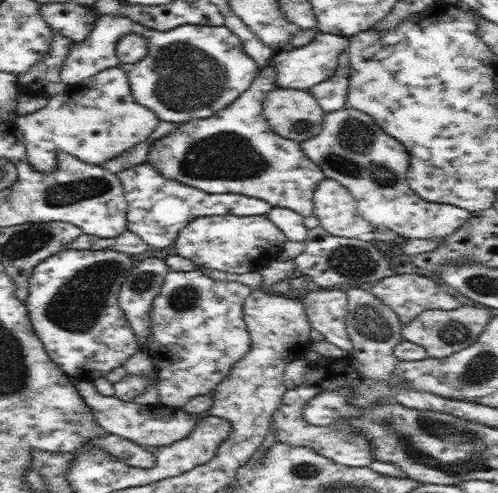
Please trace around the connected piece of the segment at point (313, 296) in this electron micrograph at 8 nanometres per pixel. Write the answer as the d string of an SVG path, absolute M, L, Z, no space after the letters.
M310 288L303 303L311 328L322 333L328 342L350 353L353 342L346 330L347 293L340 289Z

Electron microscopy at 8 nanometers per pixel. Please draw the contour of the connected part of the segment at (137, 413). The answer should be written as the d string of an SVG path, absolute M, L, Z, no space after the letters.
M76 382L80 396L94 413L96 422L108 433L128 439L130 442L153 450L159 446L168 446L186 438L192 432L197 416L188 414L183 407L168 407L164 403L141 405L133 401L120 400L116 395L104 396L93 383Z

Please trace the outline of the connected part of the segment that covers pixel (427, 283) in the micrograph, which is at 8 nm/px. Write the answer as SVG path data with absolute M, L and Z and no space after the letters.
M391 272L389 276L372 284L369 289L396 312L404 326L424 310L454 310L462 305L452 294L442 290L434 280L418 274L394 276Z

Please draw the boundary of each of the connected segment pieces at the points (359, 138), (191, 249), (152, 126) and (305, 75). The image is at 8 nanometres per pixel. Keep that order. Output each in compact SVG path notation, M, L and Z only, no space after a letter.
M347 104L344 109L326 113L322 130L312 138L300 142L306 156L313 160L325 173L324 176L340 182L356 199L359 213L376 228L389 228L405 239L446 238L456 232L471 215L469 210L452 203L440 204L424 200L408 186L407 175L410 157L407 148L393 136L385 133L372 118Z
M256 215L203 216L191 220L175 240L175 253L195 262L200 268L213 268L234 274L261 271L276 261L287 238L267 217Z
M122 68L101 71L67 88L66 92L51 96L42 110L17 116L14 120L14 127L25 141L27 159L43 174L48 175L58 167L57 154L60 151L88 164L103 166L103 162L146 140L161 123L152 110L136 102Z
M316 33L306 46L298 46L293 50L281 51L280 53L275 52L274 69L278 73L276 85L286 89L308 90L310 87L330 79L338 66L340 53L346 51L348 46L348 37Z

